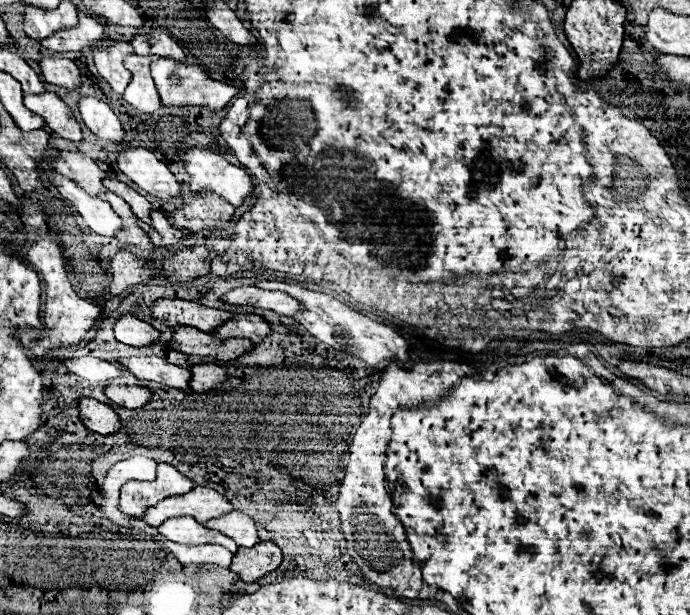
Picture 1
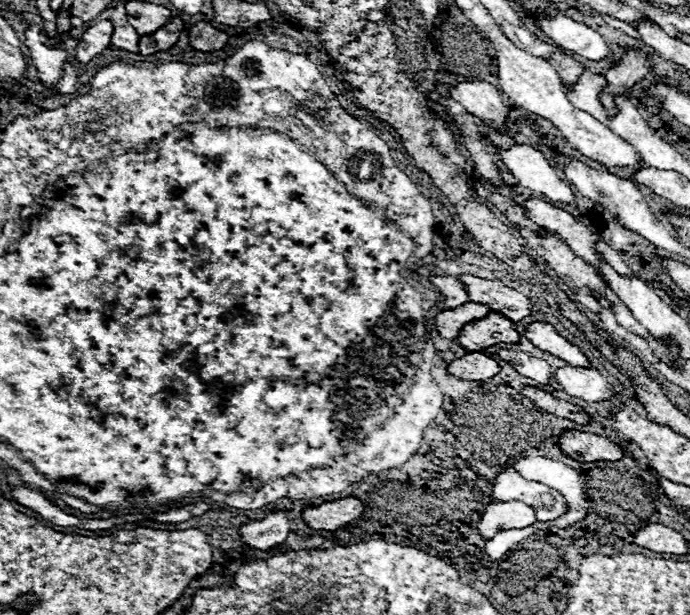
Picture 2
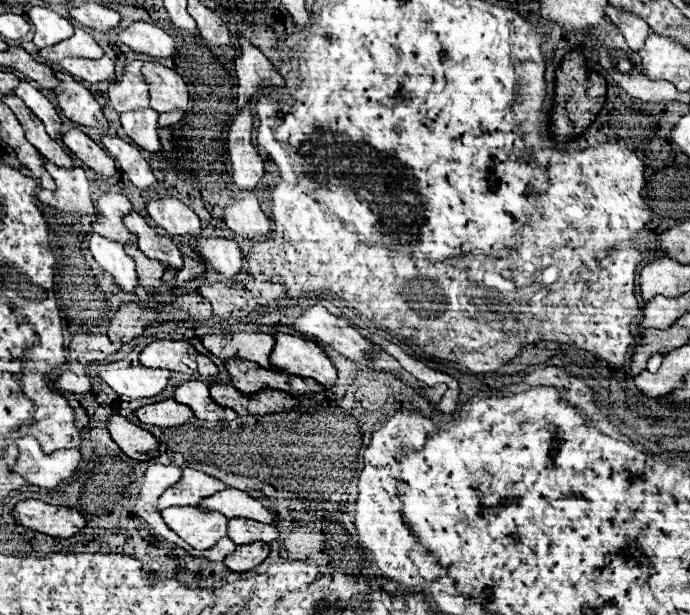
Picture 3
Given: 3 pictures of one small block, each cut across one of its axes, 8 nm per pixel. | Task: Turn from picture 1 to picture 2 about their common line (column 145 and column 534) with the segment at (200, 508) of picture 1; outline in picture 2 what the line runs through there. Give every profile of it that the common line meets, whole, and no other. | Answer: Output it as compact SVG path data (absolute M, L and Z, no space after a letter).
M512 500L512 502L494 502L488 504L486 510L482 512L478 526L478 532L484 540L494 538L500 530L510 530L510 528L526 528L536 522L536 514L532 508L526 504Z

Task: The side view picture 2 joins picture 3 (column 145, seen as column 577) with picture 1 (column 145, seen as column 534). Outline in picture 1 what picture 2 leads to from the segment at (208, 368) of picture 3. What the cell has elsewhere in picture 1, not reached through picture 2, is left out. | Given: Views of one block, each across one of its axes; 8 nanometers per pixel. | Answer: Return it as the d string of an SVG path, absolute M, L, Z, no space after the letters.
M126 314L116 322L114 334L116 334L116 340L120 340L128 346L134 346L134 348L152 346L152 344L162 342L162 334L156 328L152 328L150 324L134 318L132 314Z

